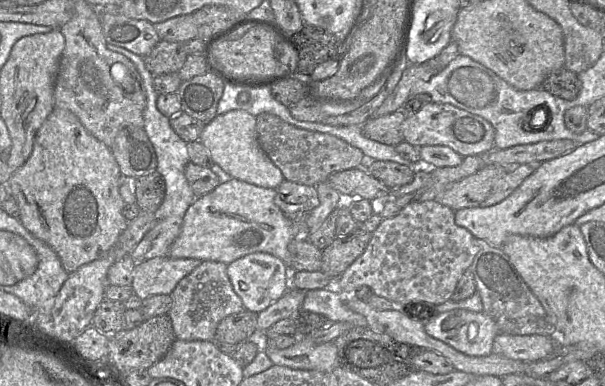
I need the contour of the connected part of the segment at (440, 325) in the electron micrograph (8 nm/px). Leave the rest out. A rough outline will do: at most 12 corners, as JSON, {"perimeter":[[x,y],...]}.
{"perimeter":[[485,312],[424,314],[428,335],[470,356],[490,355],[499,334]]}

